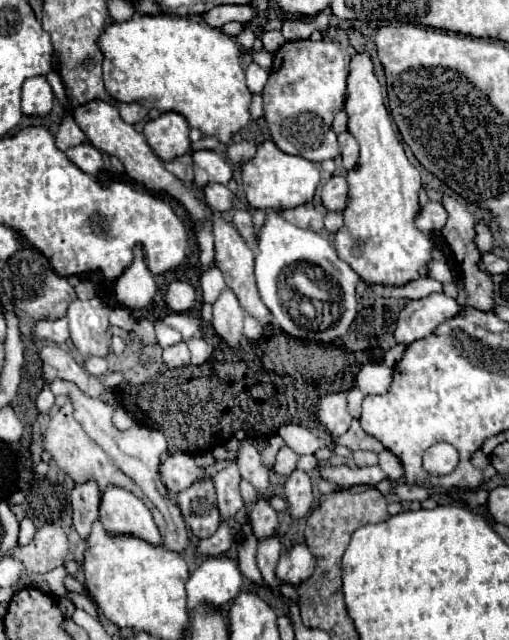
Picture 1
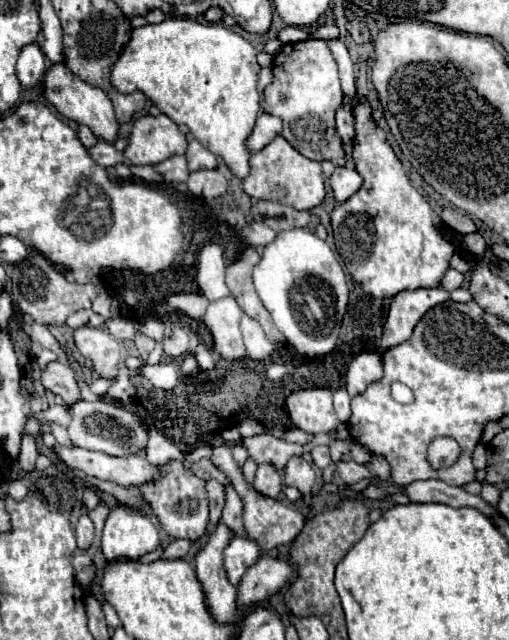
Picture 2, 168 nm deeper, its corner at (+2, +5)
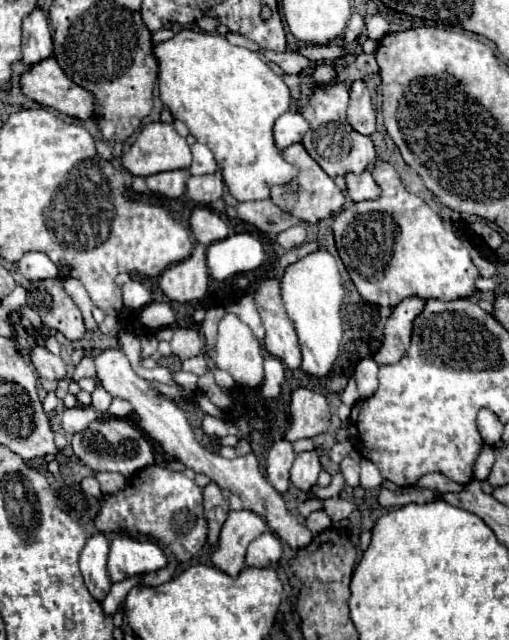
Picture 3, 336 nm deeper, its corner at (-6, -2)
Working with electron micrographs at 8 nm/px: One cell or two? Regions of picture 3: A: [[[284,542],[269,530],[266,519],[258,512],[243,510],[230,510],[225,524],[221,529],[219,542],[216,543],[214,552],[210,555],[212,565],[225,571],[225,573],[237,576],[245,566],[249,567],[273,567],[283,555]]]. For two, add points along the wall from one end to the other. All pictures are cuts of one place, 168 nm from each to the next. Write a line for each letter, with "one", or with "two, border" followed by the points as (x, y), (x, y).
A: two, border (268, 530), (259, 534), (247, 546), (244, 557), (246, 565)

